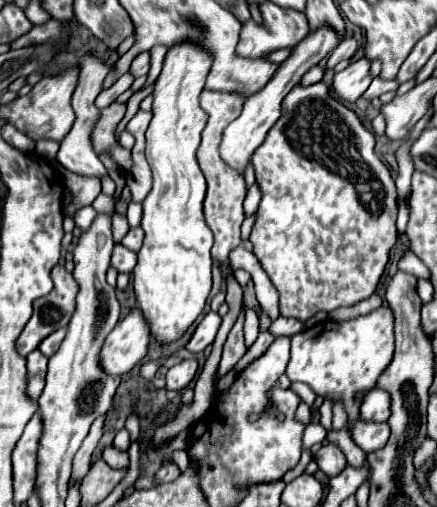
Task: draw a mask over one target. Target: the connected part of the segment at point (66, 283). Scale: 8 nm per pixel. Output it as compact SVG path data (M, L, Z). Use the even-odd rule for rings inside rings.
M54 266L52 270L54 290L48 296L34 300L34 314L16 340L16 348L20 356L28 356L38 348L42 338L50 336L58 328L66 328L76 306L78 284L64 266Z

